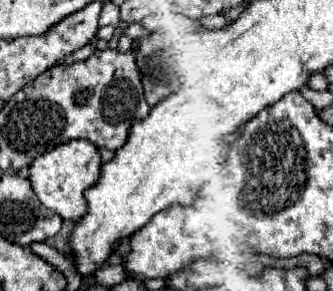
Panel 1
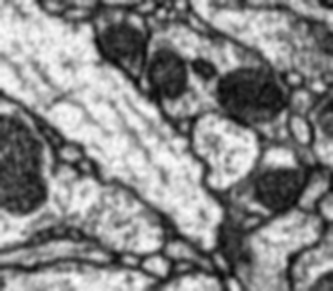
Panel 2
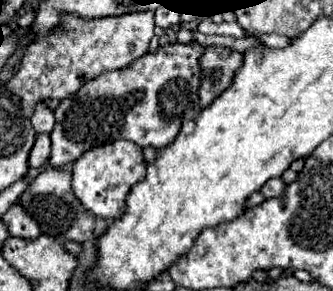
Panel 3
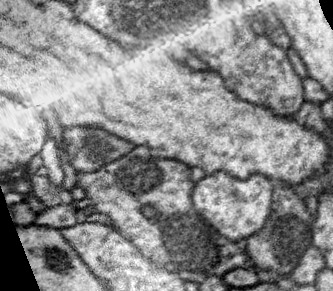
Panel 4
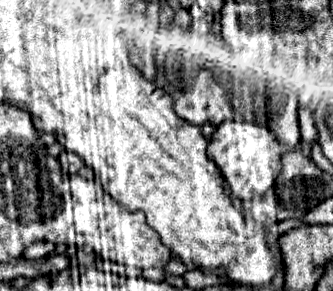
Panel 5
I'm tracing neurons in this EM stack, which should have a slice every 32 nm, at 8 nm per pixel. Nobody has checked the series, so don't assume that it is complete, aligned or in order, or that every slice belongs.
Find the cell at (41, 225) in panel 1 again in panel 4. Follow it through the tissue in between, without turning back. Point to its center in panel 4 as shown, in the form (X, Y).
(286, 233)

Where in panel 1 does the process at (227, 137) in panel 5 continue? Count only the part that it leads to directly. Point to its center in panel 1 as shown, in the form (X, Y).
(60, 179)

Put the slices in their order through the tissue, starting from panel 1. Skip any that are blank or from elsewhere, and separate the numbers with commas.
1, 2, 4, 3, 5

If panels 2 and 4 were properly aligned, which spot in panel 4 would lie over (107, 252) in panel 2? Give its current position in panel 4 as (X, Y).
(284, 54)

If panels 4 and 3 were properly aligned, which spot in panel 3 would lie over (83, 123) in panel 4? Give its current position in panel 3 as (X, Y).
(243, 72)

